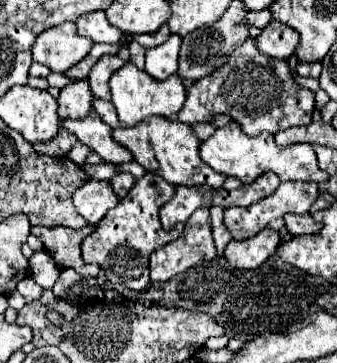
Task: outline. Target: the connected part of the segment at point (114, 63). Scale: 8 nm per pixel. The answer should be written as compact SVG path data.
M104 54L92 68L90 76L88 76L88 82L90 82L90 88L92 88L92 94L100 100L110 100L110 86L108 86L108 80L110 76L120 68L124 66L124 60L120 56L110 56L110 54Z

